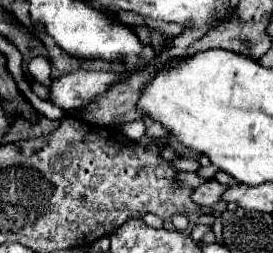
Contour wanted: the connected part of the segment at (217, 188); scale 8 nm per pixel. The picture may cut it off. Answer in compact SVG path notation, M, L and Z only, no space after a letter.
M211 179L193 191L193 201L199 203L201 207L213 207L217 201L221 201L221 195L225 193L225 189L227 185L221 185L215 179Z

